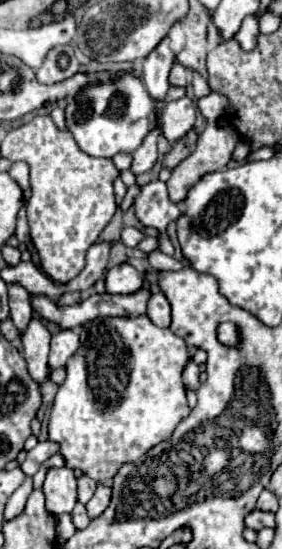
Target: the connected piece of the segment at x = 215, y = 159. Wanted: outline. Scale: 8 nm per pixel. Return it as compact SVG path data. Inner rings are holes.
M211 93L211 95L207 95L207 97L201 97L197 105L200 113L207 121L207 129L199 135L197 149L173 169L171 179L167 181L169 197L171 197L171 201L175 201L175 203L183 201L183 197L187 195L187 189L189 189L191 185L195 185L195 181L199 181L199 177L201 177L203 173L217 171L217 169L225 167L225 165L231 161L231 153L233 153L233 149L235 149L235 143L239 141L239 133L237 133L233 127L217 127L217 123L215 123L217 117L225 114L225 110L227 110L229 105L228 99L225 99L225 97L219 95L219 93ZM213 103L217 103L217 111L211 111Z

